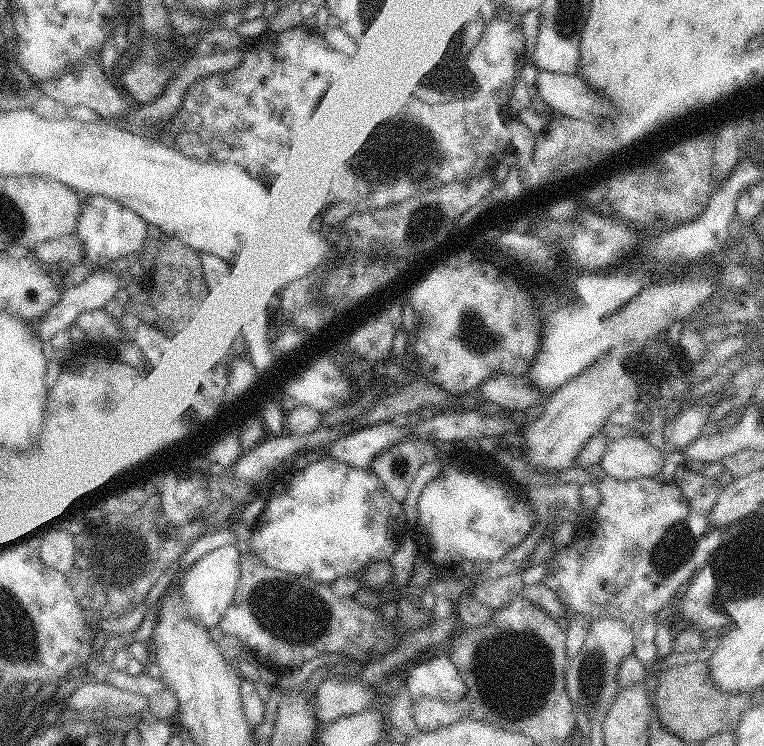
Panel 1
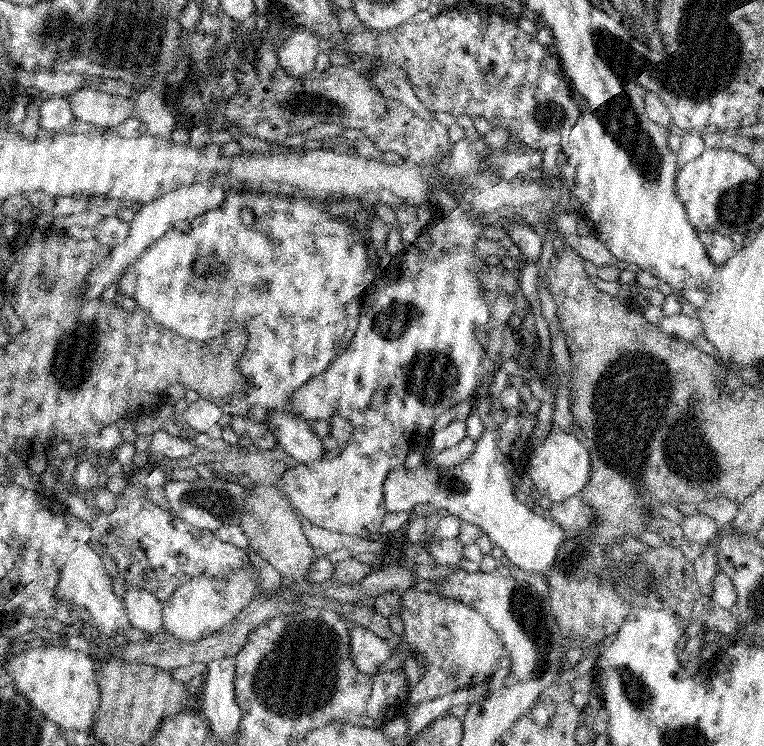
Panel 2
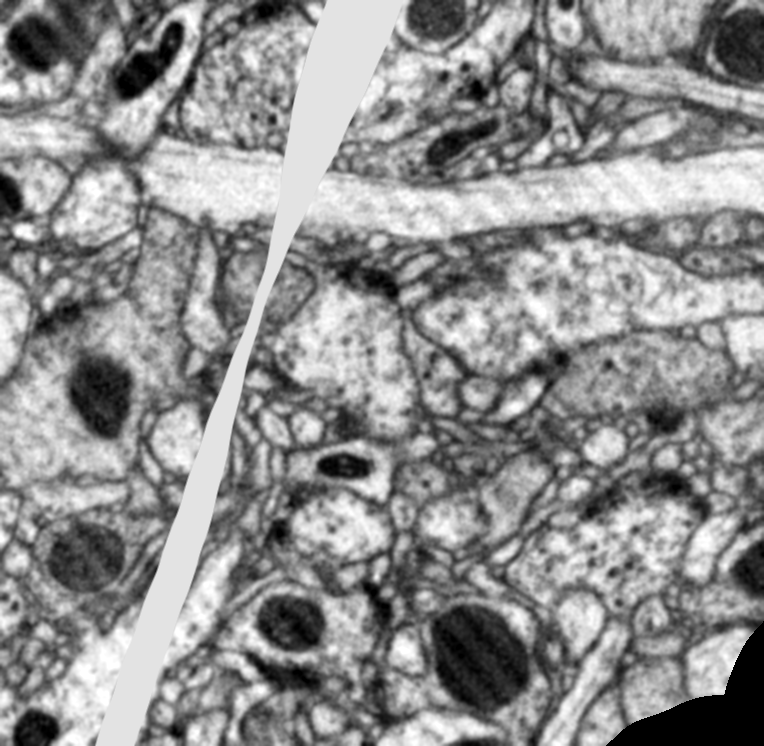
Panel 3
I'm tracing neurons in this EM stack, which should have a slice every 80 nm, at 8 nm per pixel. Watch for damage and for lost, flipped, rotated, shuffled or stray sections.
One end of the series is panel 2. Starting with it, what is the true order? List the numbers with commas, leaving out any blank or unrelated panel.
2, 3, 1

